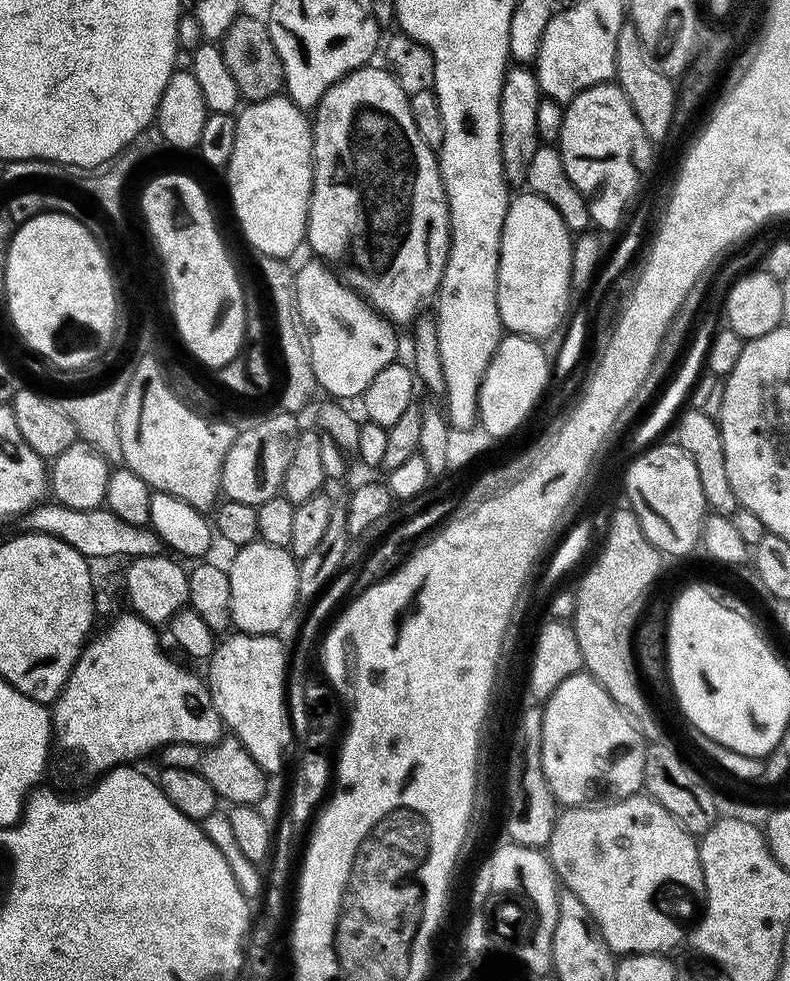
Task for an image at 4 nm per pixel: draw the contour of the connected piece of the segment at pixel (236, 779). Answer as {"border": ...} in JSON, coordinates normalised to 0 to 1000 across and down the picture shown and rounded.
{"border":[[[280,749],[273,757],[262,760],[213,758],[209,762],[201,764],[201,771],[208,783],[234,783],[256,789],[256,793],[261,793],[261,797],[266,797],[266,801],[271,801],[275,812],[280,817],[289,815],[290,821],[324,822],[334,811],[337,789],[327,781],[327,777],[322,777],[322,773],[316,773],[316,765],[311,765],[311,760],[306,760],[306,756],[296,749]]]}

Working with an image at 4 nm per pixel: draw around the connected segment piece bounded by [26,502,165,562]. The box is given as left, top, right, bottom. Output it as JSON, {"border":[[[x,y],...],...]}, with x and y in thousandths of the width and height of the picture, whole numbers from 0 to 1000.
{"border":[[[52,512],[34,523],[34,530],[34,537],[39,541],[78,548],[78,552],[84,552],[84,557],[94,557],[94,561],[99,561],[99,565],[111,568],[113,572],[158,567],[158,572],[166,573],[181,571],[185,567],[203,567],[209,562],[206,552],[191,536],[158,532],[134,516],[119,520],[89,520],[70,512]]]}

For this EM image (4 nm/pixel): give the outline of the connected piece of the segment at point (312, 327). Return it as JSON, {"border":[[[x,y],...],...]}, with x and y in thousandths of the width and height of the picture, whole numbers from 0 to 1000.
{"border":[[[391,264],[391,269],[373,274],[375,278],[375,316],[384,333],[387,335],[387,350],[397,385],[406,397],[415,399],[416,405],[430,410],[442,410],[459,405],[463,393],[473,389],[473,384],[489,373],[503,370],[501,338],[496,327],[486,325],[465,306],[442,294],[416,270],[404,264]]]}

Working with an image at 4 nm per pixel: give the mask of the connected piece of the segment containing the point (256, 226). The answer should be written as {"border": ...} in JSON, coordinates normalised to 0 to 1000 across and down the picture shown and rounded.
{"border":[[[359,96],[310,105],[299,118],[296,157],[291,157],[286,172],[289,200],[310,243],[325,253],[329,261],[368,262],[368,257],[387,245],[385,235],[395,201],[395,128],[391,119],[385,118],[389,118],[386,111]]]}

